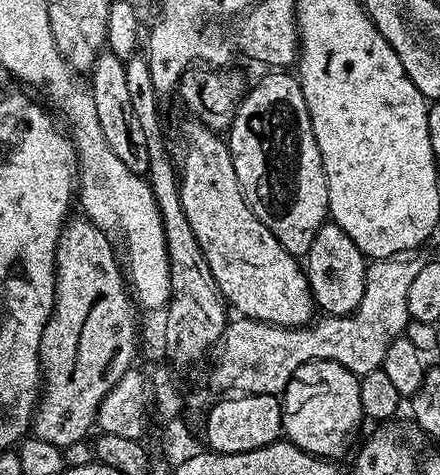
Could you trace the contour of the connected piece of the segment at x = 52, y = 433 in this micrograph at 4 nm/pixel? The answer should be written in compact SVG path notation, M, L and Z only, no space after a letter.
M75 217L67 218L66 222L63 223L62 232L56 245L56 253L54 254L54 309L50 318L46 321L46 327L42 330L40 345L38 346L38 359L42 363L42 377L45 386L41 388L32 416L33 438L39 439L40 441L49 441L50 444L61 448L66 448L72 445L73 442L85 440L87 436L89 436L89 431L91 430L93 432L95 430L100 401L104 401L104 397L112 389L114 382L116 382L125 371L131 370L133 363L130 362L133 361L134 350L138 347L138 319L134 316L135 304L132 302L132 295L128 290L128 283L124 278L124 271L120 266L119 256L118 259L114 256L114 247L110 244L111 236L107 234L107 232L102 231L94 223L91 223L86 217L80 217L80 219L74 218Z

